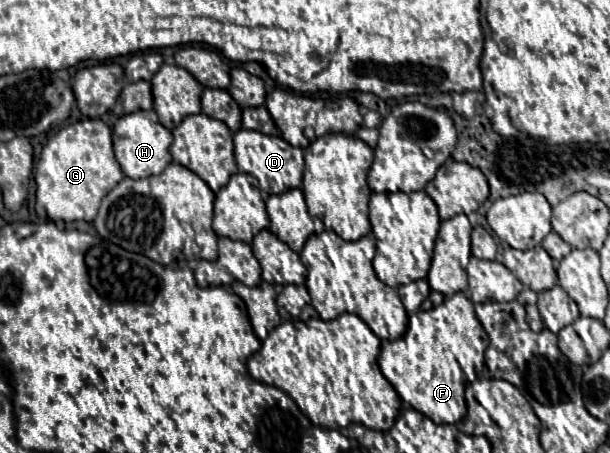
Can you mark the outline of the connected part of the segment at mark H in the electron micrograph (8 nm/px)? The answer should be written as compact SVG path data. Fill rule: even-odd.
M135 111L119 117L113 125L113 149L115 159L121 165L123 173L131 179L147 179L151 175L159 175L169 163L169 145L173 141L173 135L169 129L165 129L155 111Z

